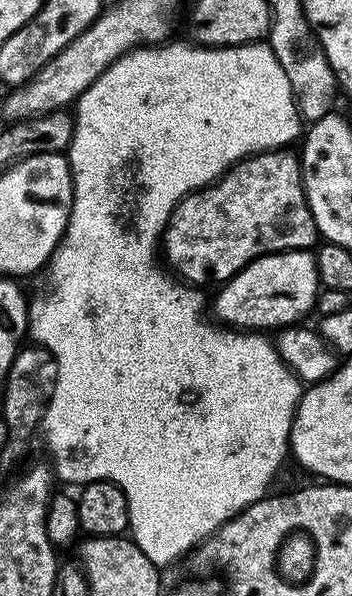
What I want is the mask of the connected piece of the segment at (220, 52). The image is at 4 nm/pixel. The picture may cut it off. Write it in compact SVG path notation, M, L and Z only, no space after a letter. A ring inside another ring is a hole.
M172 41L164 42L162 45L144 45L135 48L134 51L129 51L122 55L117 62L109 65L109 69L105 69L105 73L101 73L101 77L97 77L97 81L93 81L93 85L87 87L86 93L80 97L73 107L73 118L75 121L75 132L71 138L69 148L69 162L71 164L71 182L75 185L73 193L73 205L71 206L71 216L67 222L65 233L61 237L61 241L55 247L55 251L51 254L51 258L45 268L45 276L47 275L47 288L40 293L36 299L32 298L27 305L27 329L32 339L38 346L45 348L49 354L57 361L57 385L53 389L53 397L49 401L47 411L43 414L43 422L41 424L41 436L47 442L47 451L49 462L53 468L54 474L59 475L67 483L79 483L78 485L86 485L88 483L116 483L125 493L125 501L129 509L129 535L135 540L135 544L141 549L141 553L145 553L145 557L149 557L149 561L153 561L155 566L160 569L166 569L170 563L178 561L182 555L190 556L195 548L207 539L221 525L228 523L234 515L240 515L246 507L253 505L257 500L264 498L268 494L271 482L275 479L275 474L279 471L279 466L283 463L283 458L288 458L289 444L291 441L291 426L295 420L295 411L299 408L299 396L301 394L301 384L297 376L285 365L285 361L279 356L279 350L276 349L274 342L270 338L266 339L266 334L252 333L247 329L232 329L226 325L220 325L218 322L209 320L203 316L203 295L198 286L188 285L182 279L176 277L164 264L161 262L160 247L163 238L163 230L167 228L169 217L173 213L173 209L184 197L190 195L191 192L199 190L200 187L207 187L210 183L221 178L234 163L240 159L247 159L251 155L257 155L260 151L278 151L287 149L292 146L291 142L295 138L298 140L301 135L301 120L299 118L299 110L295 104L295 94L291 88L289 77L285 77L285 69L281 65L281 61L277 61L277 57L273 53L270 42L260 41L257 43L246 43L245 45L237 45L236 47L209 47L200 45L194 41L186 41L187 43L171 43Z

